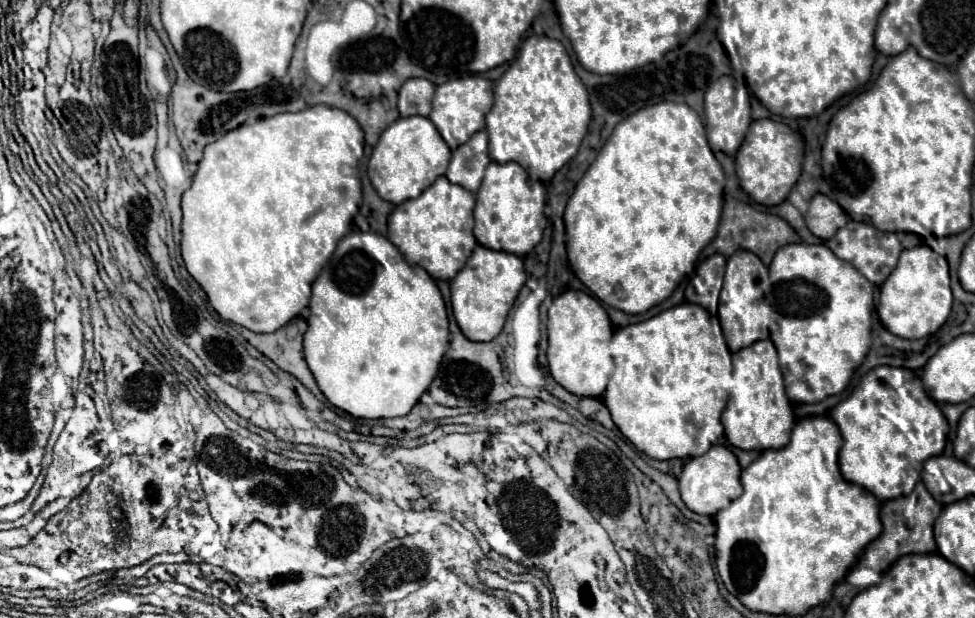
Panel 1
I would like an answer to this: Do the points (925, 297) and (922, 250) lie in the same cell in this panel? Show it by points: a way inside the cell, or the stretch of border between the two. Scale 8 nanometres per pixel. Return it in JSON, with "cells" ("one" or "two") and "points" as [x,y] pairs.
{"cells":"one","points":[[924,274]]}

